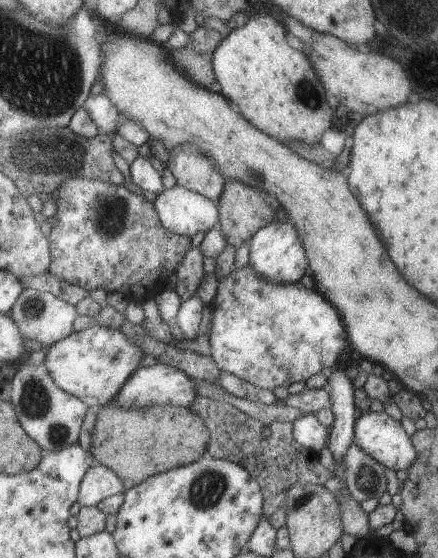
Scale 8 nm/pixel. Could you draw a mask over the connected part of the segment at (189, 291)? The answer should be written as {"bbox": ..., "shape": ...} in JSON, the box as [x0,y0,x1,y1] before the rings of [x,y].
{"bbox":[175,248,204,301],"shape":[[[191,248],[184,257],[184,260],[178,265],[176,270],[177,285],[175,291],[182,301],[188,300],[196,295],[198,286],[204,280],[204,255],[199,248]]]}

